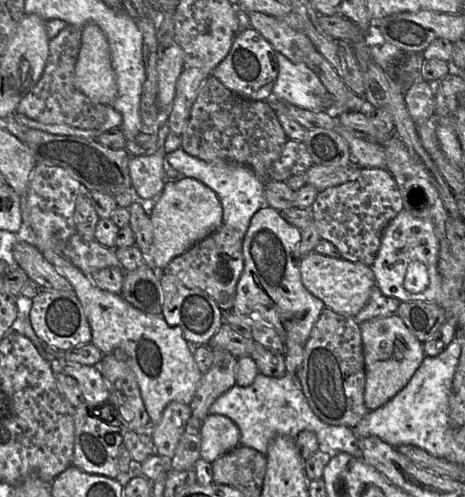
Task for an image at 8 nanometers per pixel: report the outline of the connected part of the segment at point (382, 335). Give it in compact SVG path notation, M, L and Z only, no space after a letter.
M397 314L369 319L359 326L365 363L364 404L371 411L384 405L404 388L421 365L425 354L422 342Z

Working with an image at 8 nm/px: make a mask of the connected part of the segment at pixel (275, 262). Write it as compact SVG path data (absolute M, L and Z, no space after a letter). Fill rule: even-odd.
M263 205L251 218L243 239L244 268L236 288L234 305L231 311L272 327L283 339L305 345L311 331L326 307L323 301L312 295L303 285L300 275L299 244L301 231L289 224L274 208Z

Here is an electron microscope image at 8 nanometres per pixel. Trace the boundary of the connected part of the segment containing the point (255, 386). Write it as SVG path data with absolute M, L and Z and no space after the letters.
M259 373L248 387L234 385L210 406L208 413L230 418L240 430L240 445L253 448L265 456L270 443L277 436L295 439L301 431L308 430L316 434L319 450L329 453L346 452L362 458L354 430L348 426L327 424L318 418L310 408L300 382L298 385L287 374L274 378Z

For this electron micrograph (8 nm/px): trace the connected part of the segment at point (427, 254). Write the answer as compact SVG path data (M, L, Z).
M402 210L385 228L376 259L371 266L376 286L388 297L401 302L428 301L440 306L441 276L438 272L439 240L435 235L434 225L429 219L417 218Z

